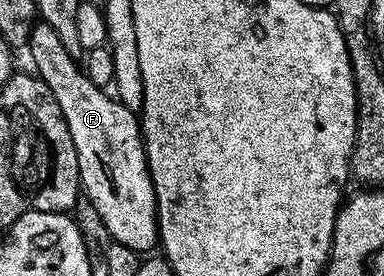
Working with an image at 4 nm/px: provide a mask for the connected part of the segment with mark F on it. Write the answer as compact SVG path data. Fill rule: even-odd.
M39 22L32 27L29 49L35 59L34 71L53 90L53 98L57 98L57 106L63 108L65 122L69 122L69 134L73 138L73 146L77 146L77 162L79 163L79 182L86 199L101 214L101 222L105 222L108 237L121 246L129 246L129 250L147 254L151 247L159 244L159 215L155 209L155 188L151 185L151 175L147 169L147 155L143 149L141 120L132 109L120 104L110 91L94 84L90 75L82 67L78 68L76 59L65 46L49 30L49 26Z

